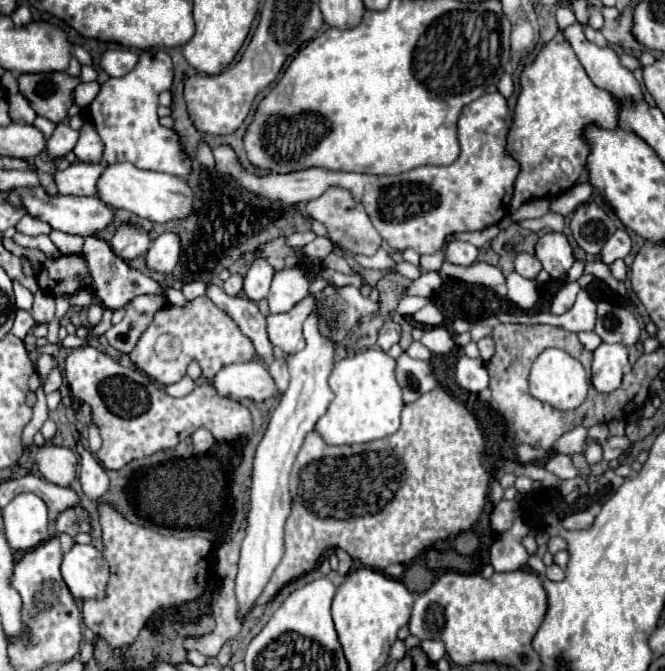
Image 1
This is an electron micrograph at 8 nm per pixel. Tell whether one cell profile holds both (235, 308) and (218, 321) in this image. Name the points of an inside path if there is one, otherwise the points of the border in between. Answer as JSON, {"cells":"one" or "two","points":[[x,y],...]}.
{"cells":"two","points":[[206,295],[222,312],[225,312],[232,318],[244,333],[244,336],[247,336],[252,341],[256,351],[256,358]]}

